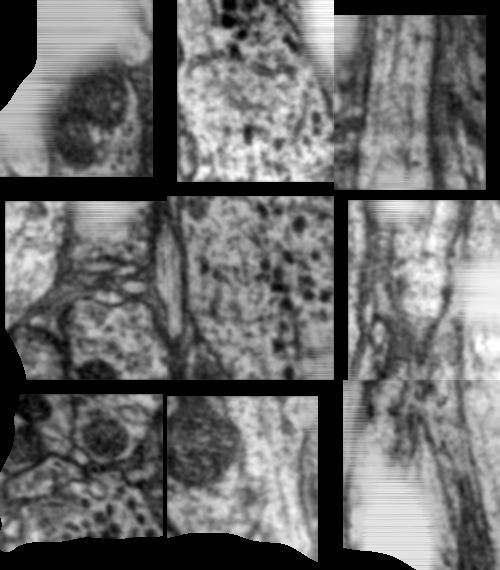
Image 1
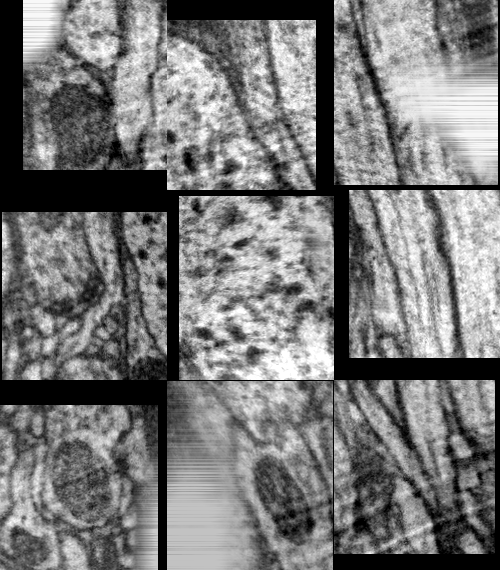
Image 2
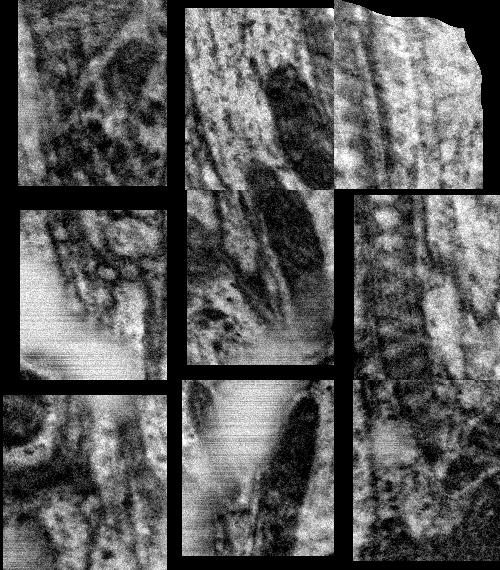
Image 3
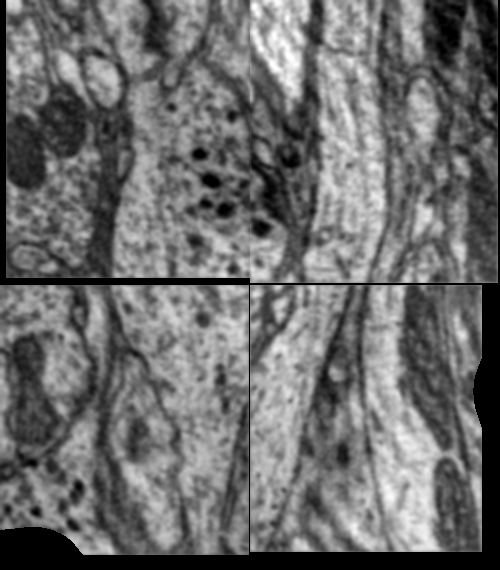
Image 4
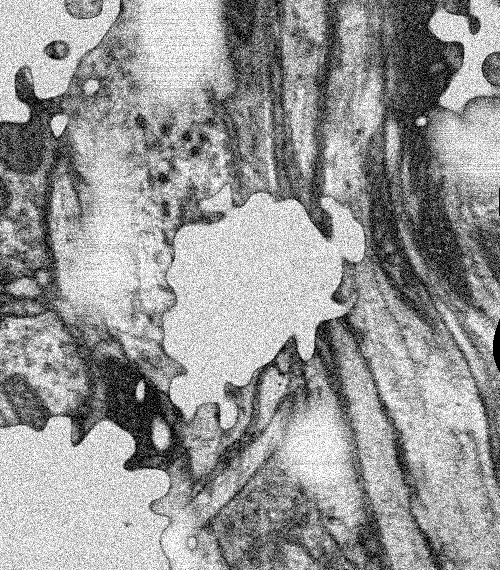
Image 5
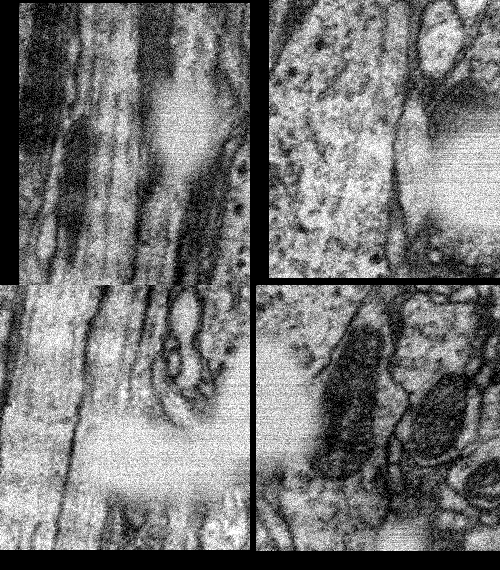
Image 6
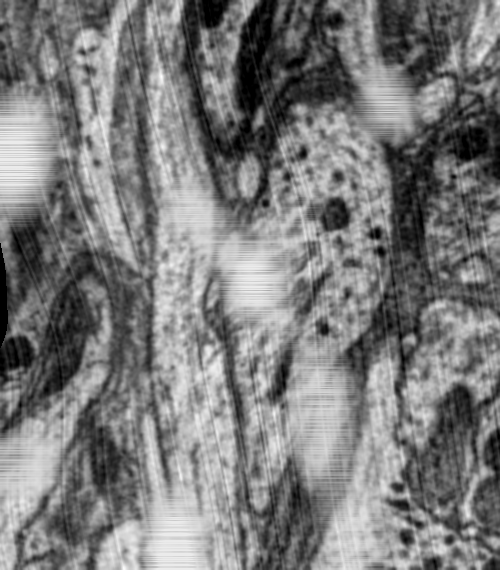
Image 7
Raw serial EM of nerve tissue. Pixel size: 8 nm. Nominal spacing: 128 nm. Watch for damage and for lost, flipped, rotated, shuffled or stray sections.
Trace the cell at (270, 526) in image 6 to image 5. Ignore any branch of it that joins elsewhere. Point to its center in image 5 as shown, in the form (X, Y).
(216, 495)

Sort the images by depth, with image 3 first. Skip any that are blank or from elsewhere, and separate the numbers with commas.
3, 7, 4, 1, 5, 6, 2

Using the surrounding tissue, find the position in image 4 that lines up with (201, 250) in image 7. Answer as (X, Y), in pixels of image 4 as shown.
(321, 262)

